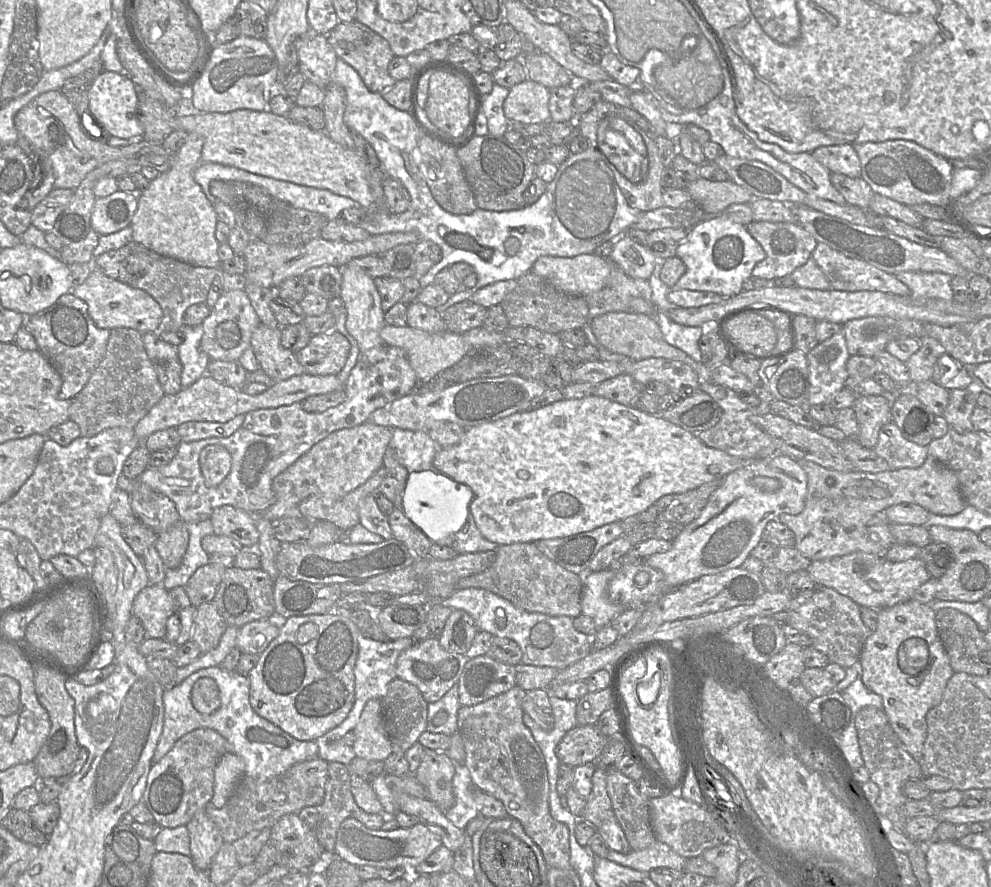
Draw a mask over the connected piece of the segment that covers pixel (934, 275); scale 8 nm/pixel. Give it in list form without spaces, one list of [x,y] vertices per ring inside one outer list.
[[[900,272],[894,275],[899,281],[908,286],[914,299],[937,298],[953,300],[950,285],[952,276],[941,272]]]

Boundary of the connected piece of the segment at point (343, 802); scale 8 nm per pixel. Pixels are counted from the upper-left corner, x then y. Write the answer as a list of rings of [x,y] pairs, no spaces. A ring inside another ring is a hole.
[[[339,762],[328,764],[325,796],[322,804],[303,808],[298,813],[300,819],[314,832],[327,857],[335,857],[335,841],[341,823],[347,818],[354,818],[368,829],[380,830],[386,815],[364,812],[355,803],[351,792],[351,781],[348,766]]]

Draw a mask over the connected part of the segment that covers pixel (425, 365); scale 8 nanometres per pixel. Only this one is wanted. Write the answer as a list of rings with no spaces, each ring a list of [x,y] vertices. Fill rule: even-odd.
[[[385,324],[380,336],[384,344],[398,347],[404,351],[416,374],[418,383],[427,383],[446,369],[454,366],[466,355],[471,347],[500,346],[506,342],[503,332],[489,331],[482,326],[473,328],[461,335],[448,330],[439,333],[427,333],[408,325],[398,327]]]

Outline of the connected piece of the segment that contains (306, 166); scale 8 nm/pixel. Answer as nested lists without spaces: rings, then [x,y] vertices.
[[[249,109],[226,113],[178,113],[173,119],[173,130],[196,132],[204,137],[202,162],[228,165],[277,180],[327,189],[351,198],[361,207],[374,208],[363,159],[354,150],[334,142],[325,131],[314,131],[287,116]]]

